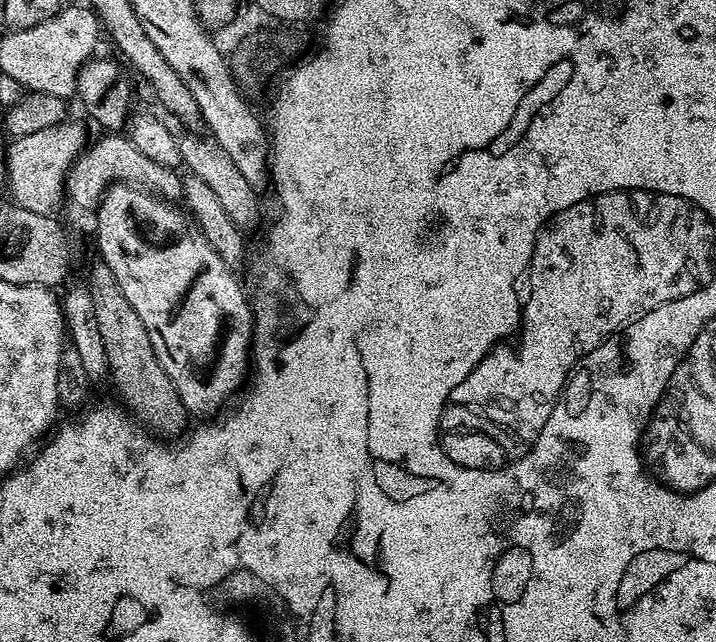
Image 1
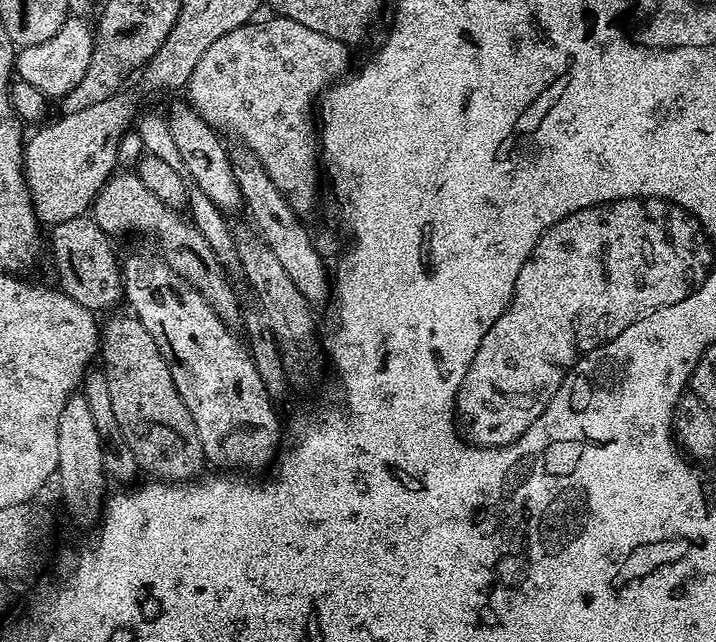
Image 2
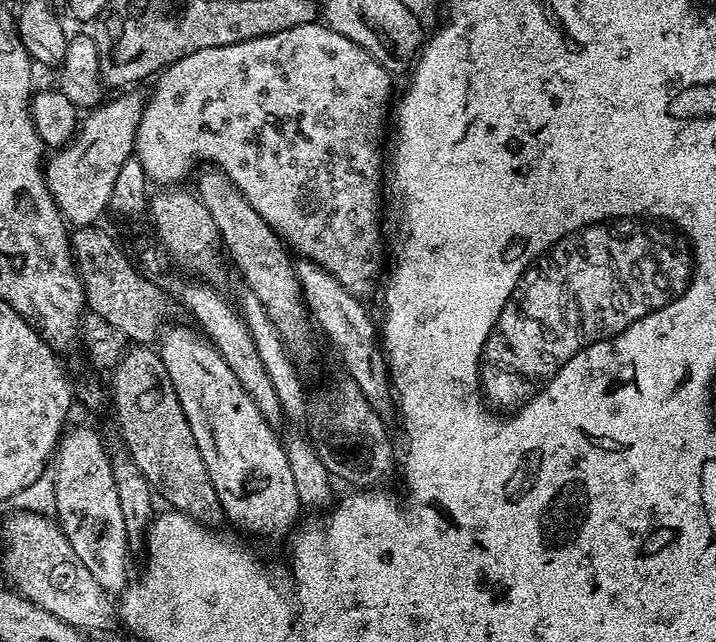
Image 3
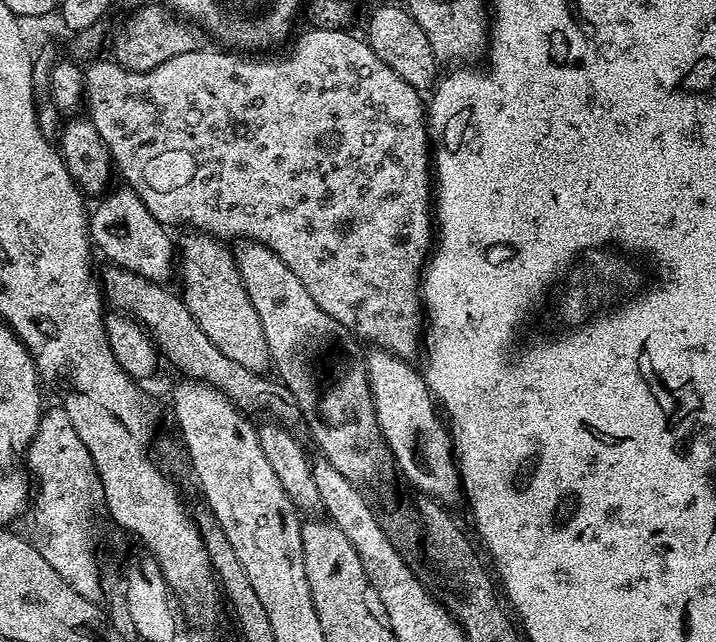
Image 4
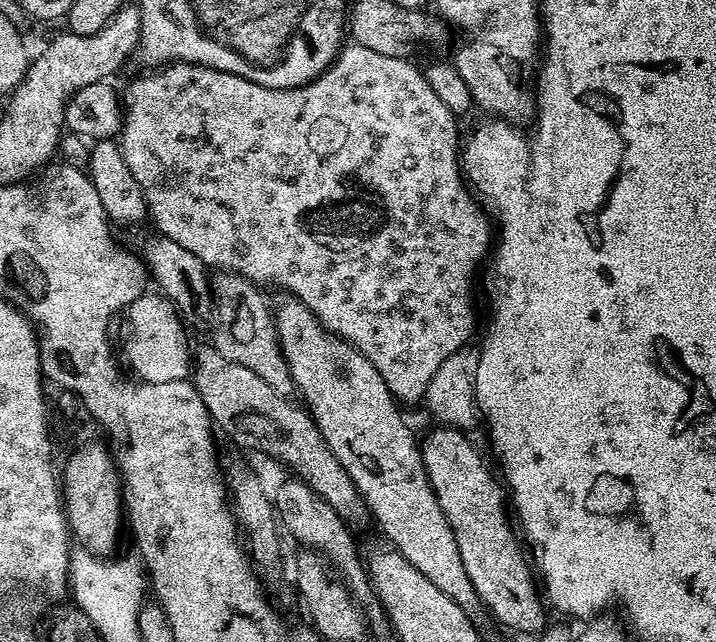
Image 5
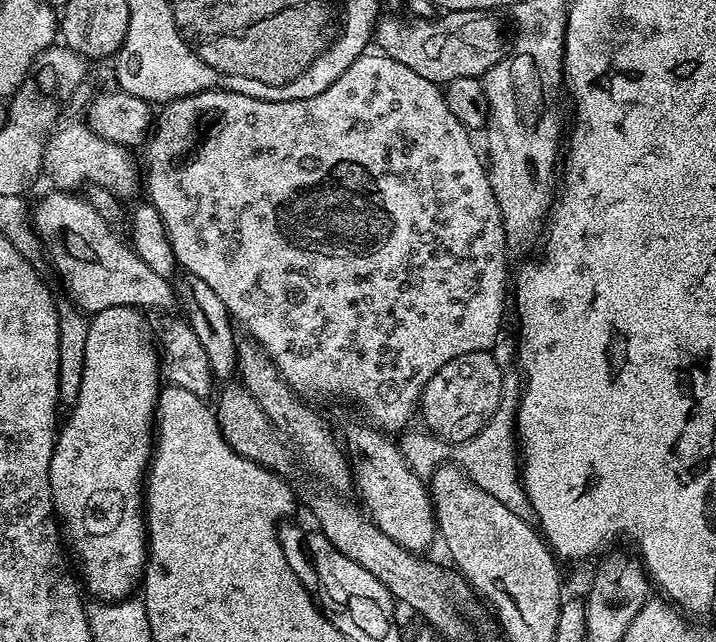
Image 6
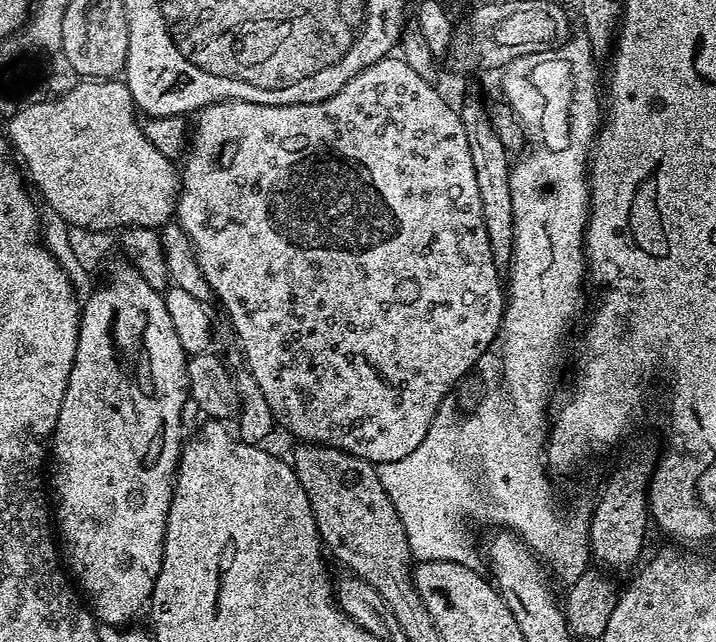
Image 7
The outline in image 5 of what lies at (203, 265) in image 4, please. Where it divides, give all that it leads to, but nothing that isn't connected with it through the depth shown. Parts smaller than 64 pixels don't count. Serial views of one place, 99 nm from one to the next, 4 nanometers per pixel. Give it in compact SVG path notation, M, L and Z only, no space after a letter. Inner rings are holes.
M221 272L213 275L210 280L212 306L210 309L210 321L212 320L211 347L222 354L224 360L252 370L262 382L266 382L275 390L283 390L289 387L290 377L288 364L284 361L284 351L280 348L280 339L276 337L276 326L273 313L260 301L260 296L255 287L243 276L236 276L233 272Z

